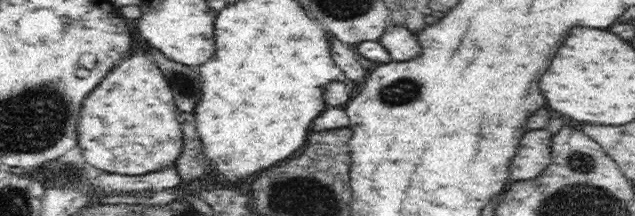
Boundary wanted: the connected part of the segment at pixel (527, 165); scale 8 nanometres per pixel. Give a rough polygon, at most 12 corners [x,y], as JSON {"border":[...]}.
{"border":[[547,128],[525,131],[509,182],[536,178],[549,165]]}

